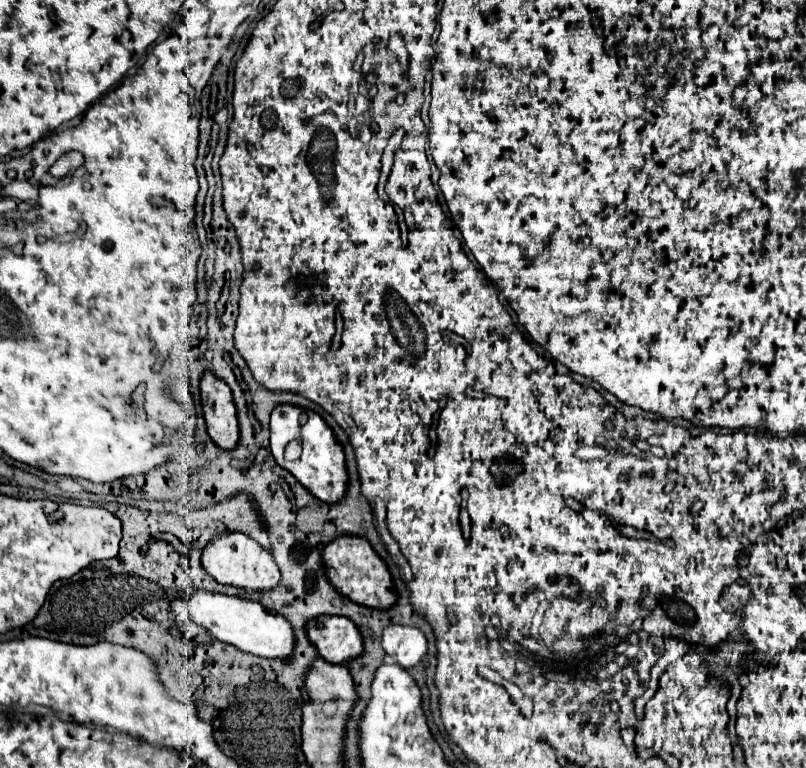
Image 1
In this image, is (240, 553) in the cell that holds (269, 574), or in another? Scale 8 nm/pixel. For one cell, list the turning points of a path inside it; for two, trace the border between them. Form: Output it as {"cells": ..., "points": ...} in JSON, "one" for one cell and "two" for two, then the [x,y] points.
{"cells":"one","points":[[260,566]]}

